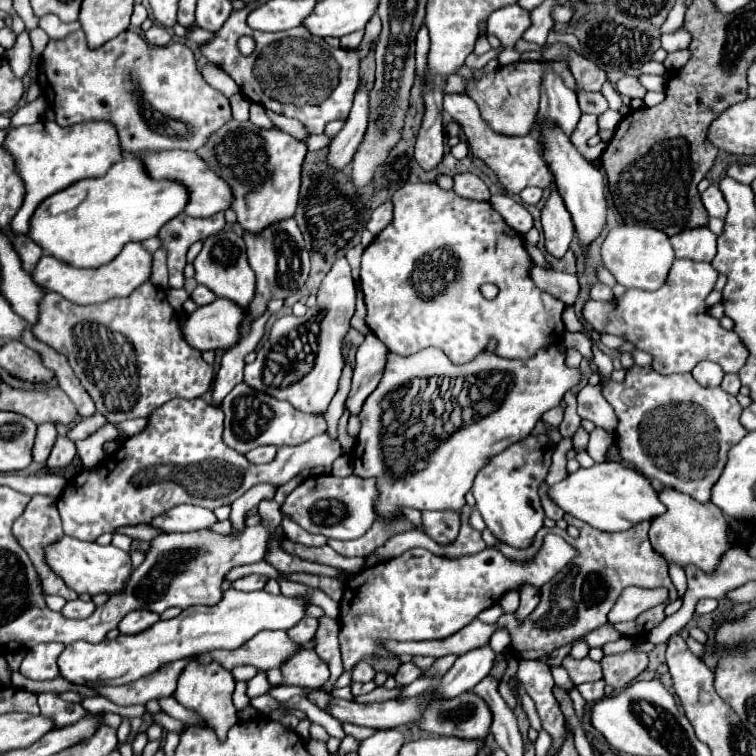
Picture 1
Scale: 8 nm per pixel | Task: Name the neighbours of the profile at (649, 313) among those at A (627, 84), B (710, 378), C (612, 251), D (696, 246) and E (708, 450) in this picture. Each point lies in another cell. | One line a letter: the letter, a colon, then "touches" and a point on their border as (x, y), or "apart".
A: apart
B: touches (710, 360)
C: touches (659, 286)
D: touches (692, 260)
E: touches (668, 374)

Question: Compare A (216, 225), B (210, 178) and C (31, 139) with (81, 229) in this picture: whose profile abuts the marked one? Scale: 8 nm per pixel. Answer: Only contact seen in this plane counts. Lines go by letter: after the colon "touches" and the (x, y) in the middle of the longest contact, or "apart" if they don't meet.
A: touches (168, 221)
B: touches (167, 179)
C: touches (69, 186)

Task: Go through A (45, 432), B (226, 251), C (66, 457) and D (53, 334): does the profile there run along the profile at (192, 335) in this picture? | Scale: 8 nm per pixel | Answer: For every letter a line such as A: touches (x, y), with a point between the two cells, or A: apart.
A: apart
B: touches (233, 301)
C: apart
D: touches (186, 341)

